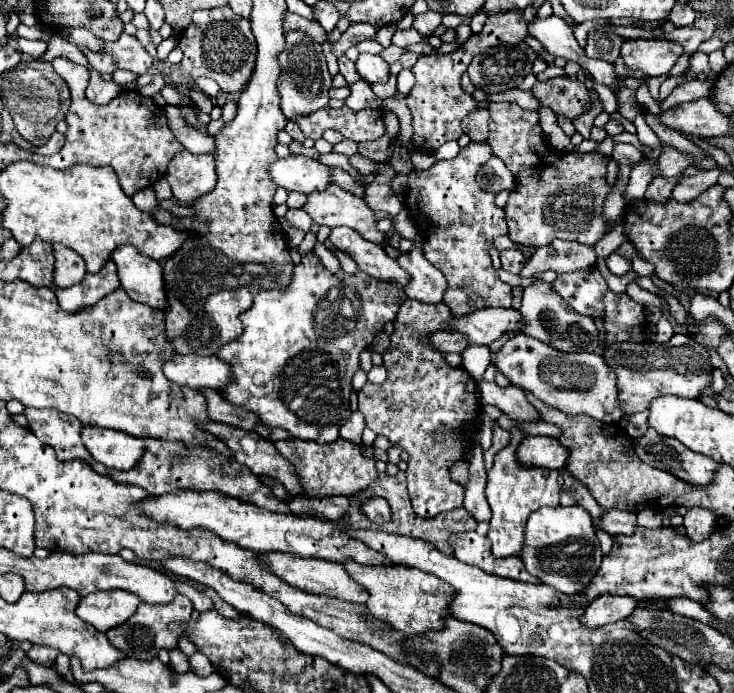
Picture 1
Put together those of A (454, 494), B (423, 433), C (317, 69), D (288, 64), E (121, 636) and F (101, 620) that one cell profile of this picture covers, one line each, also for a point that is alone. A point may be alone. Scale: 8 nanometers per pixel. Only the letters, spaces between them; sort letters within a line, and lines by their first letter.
A B
C D
E
F

